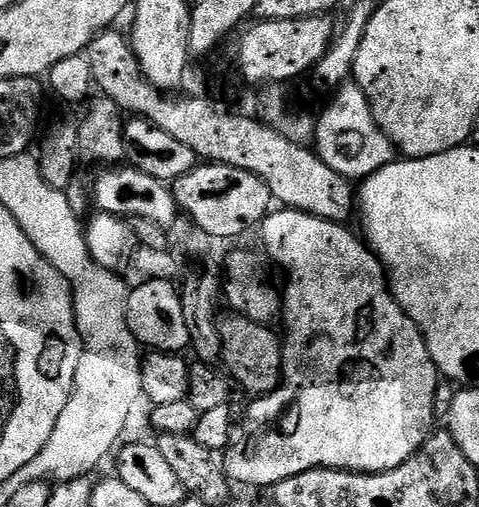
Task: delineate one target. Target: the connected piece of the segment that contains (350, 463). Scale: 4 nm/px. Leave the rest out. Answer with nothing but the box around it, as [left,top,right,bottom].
[223,210,439,490]

